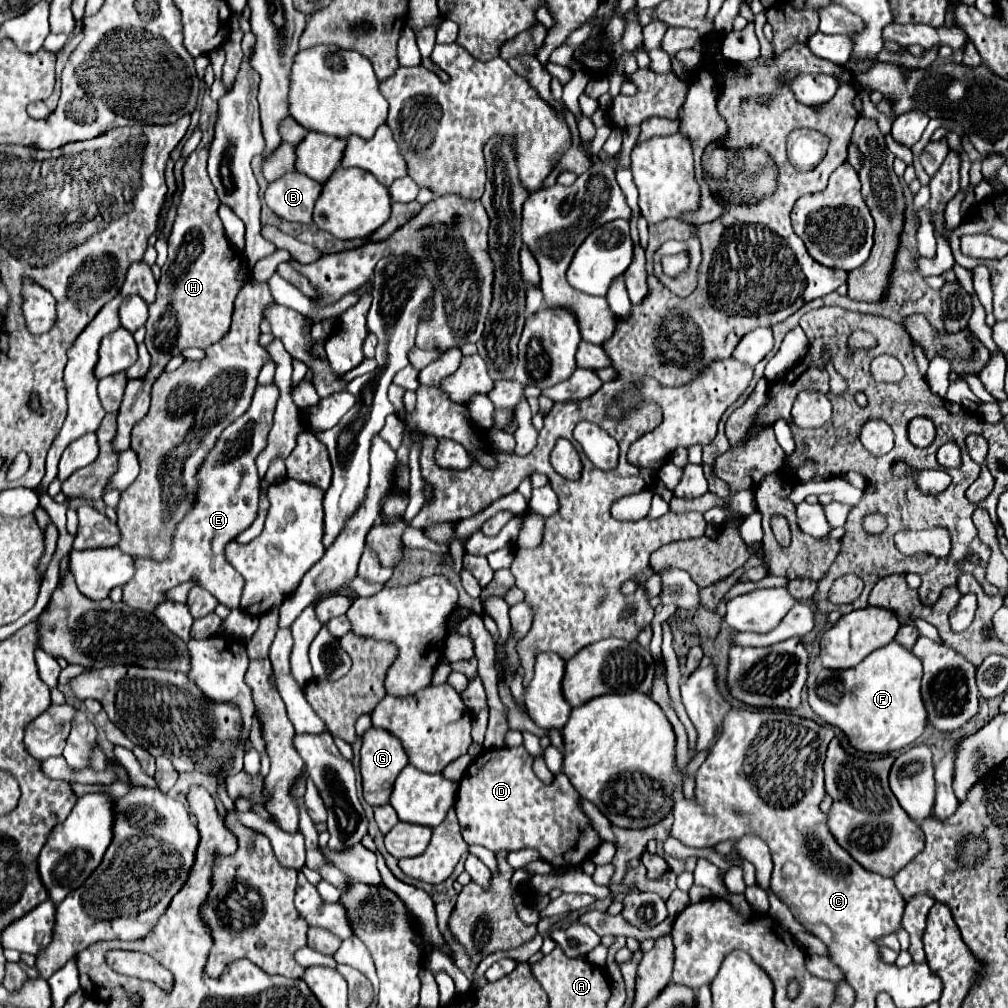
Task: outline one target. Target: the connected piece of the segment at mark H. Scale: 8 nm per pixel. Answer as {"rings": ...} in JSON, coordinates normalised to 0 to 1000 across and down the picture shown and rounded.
{"rings":[[[206,146],[192,150],[181,166],[183,189],[179,193],[171,231],[167,235],[167,259],[161,265],[157,293],[149,303],[149,314],[145,318],[143,340],[151,352],[151,364],[143,376],[127,378],[125,382],[117,408],[117,428],[112,438],[113,443],[118,447],[129,445],[129,428],[143,414],[143,410],[147,410],[149,384],[161,370],[169,354],[173,350],[179,350],[185,340],[204,346],[210,340],[218,338],[228,326],[232,297],[238,285],[244,281],[240,273],[240,251],[236,251],[236,247],[228,243],[216,215],[218,197],[208,182],[204,160]]]}

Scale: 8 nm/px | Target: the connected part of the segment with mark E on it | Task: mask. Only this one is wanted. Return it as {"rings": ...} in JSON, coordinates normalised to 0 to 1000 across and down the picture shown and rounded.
{"rings":[[[256,382],[248,406],[222,426],[222,430],[214,438],[214,443],[196,469],[198,491],[194,503],[175,525],[169,553],[161,559],[151,555],[135,555],[135,570],[129,578],[123,580],[121,596],[125,600],[149,608],[155,604],[155,600],[167,594],[165,586],[187,576],[188,572],[196,574],[196,578],[206,584],[216,594],[216,598],[228,604],[234,604],[238,600],[242,574],[224,557],[222,539],[234,535],[234,531],[246,525],[254,515],[258,491],[254,451],[264,443],[266,428],[270,424],[270,408],[274,404],[276,392],[278,388],[274,382]]]}

